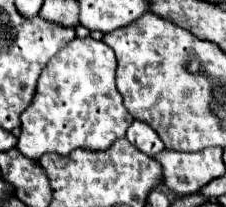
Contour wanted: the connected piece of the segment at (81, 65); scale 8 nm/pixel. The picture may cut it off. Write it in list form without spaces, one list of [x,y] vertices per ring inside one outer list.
[[[91,37],[73,39],[43,69],[37,81],[33,103],[21,113],[21,135],[17,149],[29,159],[45,153],[67,155],[73,149],[109,149],[119,137],[125,137],[133,117],[123,107],[123,97],[115,87],[115,57],[103,41]]]

